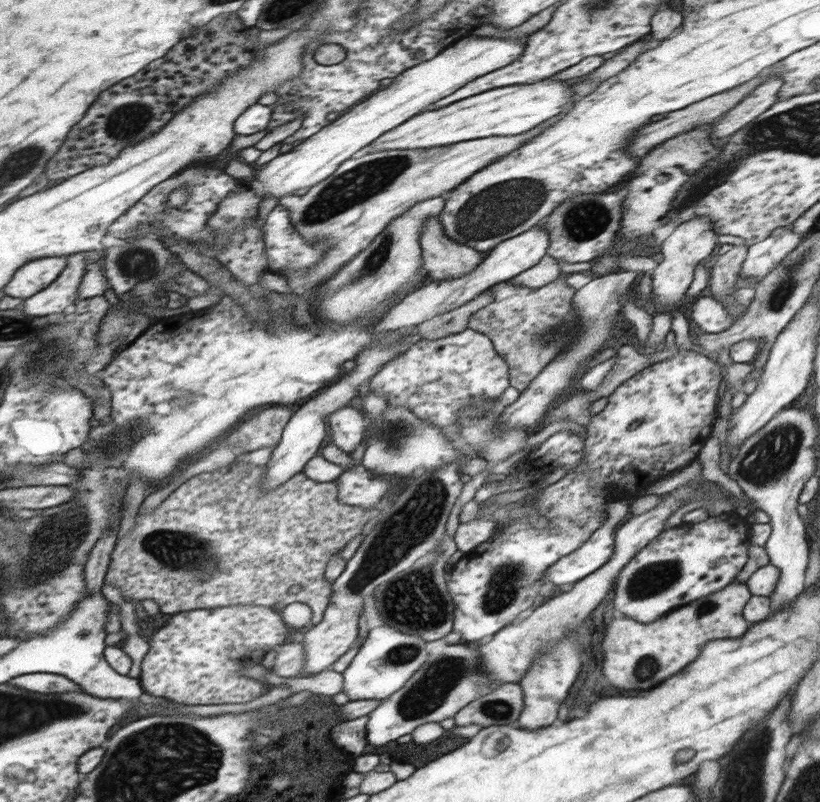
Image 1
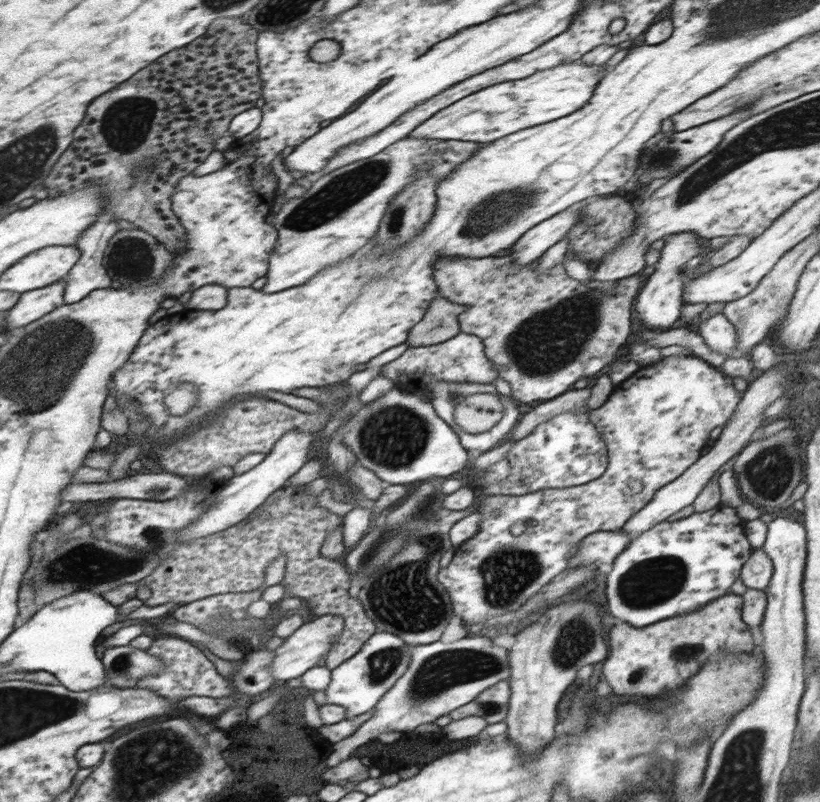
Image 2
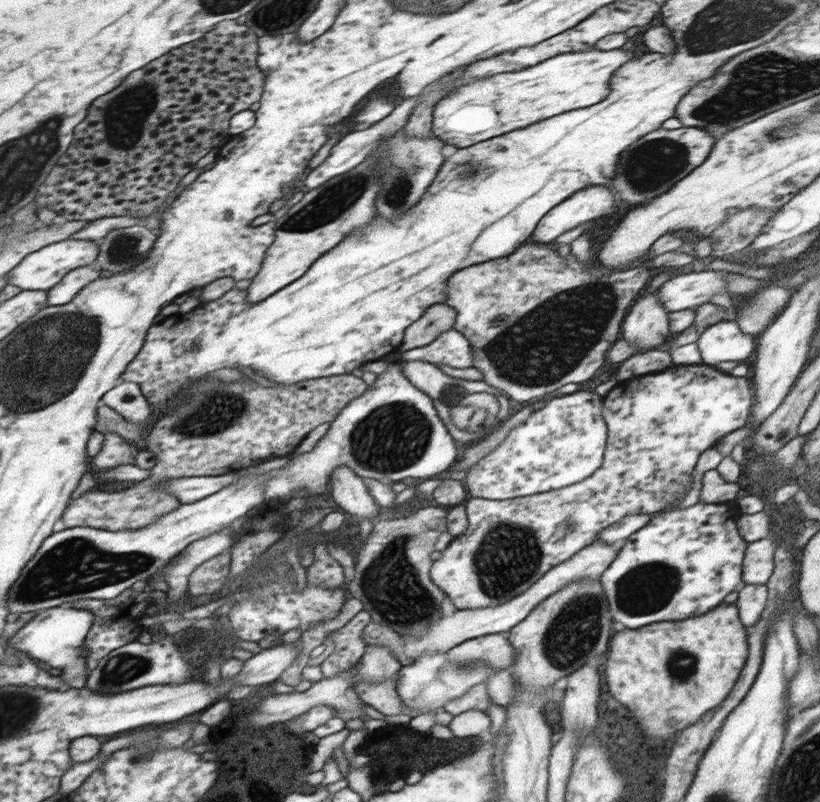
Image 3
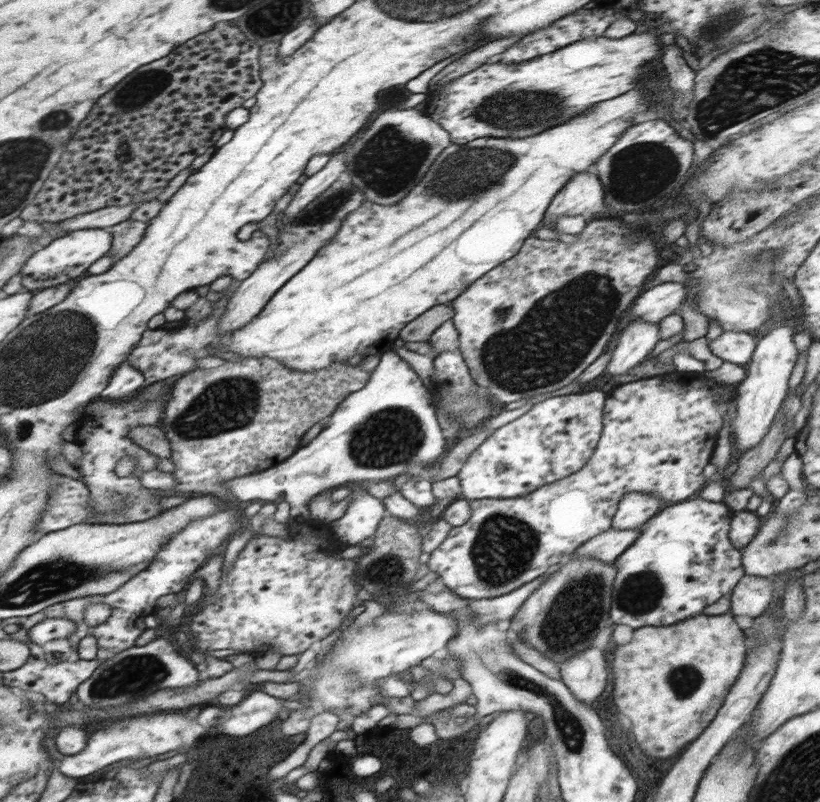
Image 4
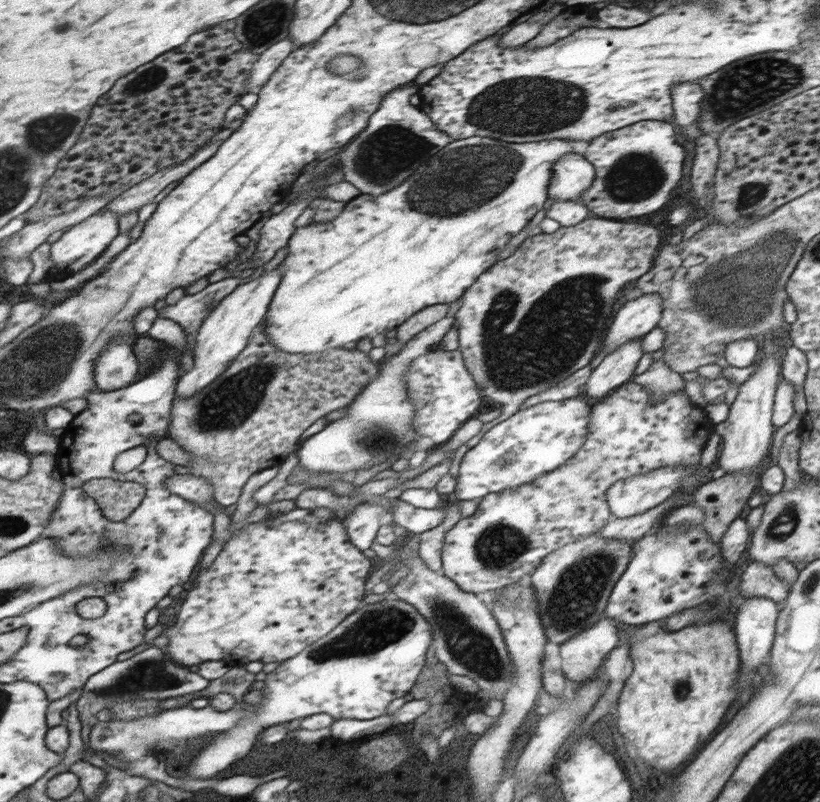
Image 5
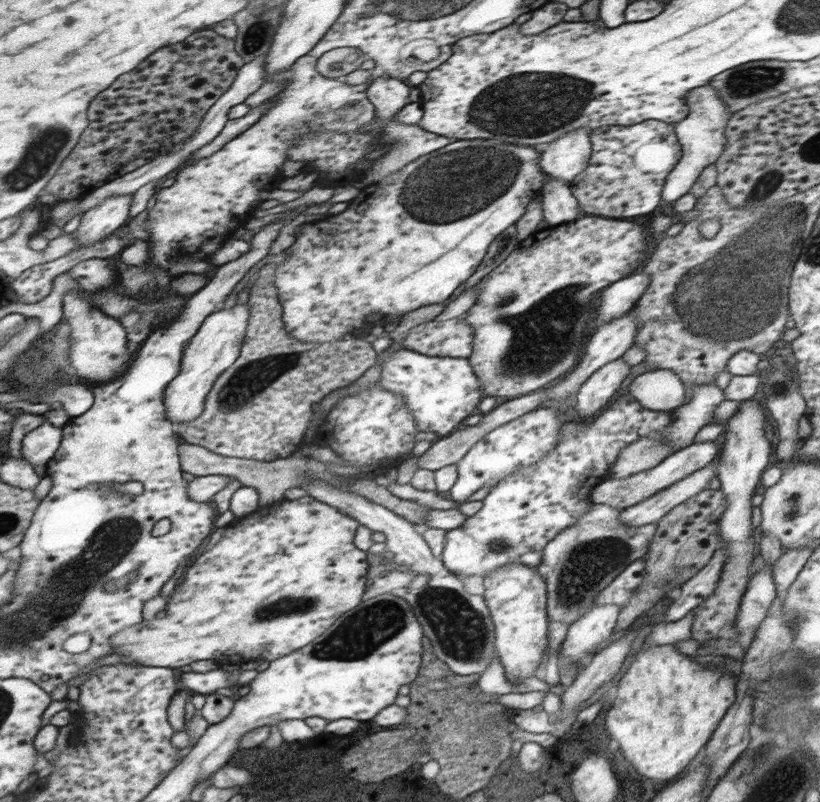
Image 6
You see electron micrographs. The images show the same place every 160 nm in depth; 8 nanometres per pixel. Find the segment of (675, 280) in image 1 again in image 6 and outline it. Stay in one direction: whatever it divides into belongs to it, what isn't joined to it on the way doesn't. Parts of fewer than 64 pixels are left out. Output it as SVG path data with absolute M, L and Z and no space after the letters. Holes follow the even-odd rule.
M620 357L601 366L581 384L574 406L581 419L600 412L610 404L612 400L609 398L616 394L616 390L622 386L622 382L630 374L631 366L623 360L624 357Z

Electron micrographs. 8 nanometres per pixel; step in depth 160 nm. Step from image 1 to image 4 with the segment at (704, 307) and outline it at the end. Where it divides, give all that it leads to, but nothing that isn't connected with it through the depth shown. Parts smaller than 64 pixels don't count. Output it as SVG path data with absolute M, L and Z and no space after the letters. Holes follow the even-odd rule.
M722 331L709 344L714 356L722 358L724 362L744 365L752 358L757 340L747 332Z

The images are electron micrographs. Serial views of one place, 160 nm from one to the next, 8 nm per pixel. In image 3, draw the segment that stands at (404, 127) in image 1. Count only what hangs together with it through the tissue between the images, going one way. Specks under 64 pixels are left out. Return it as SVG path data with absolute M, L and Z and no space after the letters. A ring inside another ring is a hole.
M591 48L588 52L553 56L520 72L477 78L438 100L433 106L431 131L449 145L466 148L564 112L591 107L608 96L611 76L628 60L630 56L624 50L600 52Z

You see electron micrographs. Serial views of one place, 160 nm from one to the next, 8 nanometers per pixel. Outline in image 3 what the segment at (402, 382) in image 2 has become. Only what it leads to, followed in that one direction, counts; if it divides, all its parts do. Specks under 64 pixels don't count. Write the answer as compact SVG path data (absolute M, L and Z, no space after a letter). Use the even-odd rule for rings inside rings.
M452 328L443 332L434 342L400 354L401 362L408 360L421 360L437 366L444 364L452 368L470 368L474 357L470 341Z

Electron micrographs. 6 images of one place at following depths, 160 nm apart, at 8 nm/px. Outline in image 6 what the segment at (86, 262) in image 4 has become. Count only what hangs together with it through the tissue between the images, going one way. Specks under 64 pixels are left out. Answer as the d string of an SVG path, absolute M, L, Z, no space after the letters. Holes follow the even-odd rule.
M117 194L88 209L88 212L81 215L77 229L71 233L73 238L84 247L104 240L126 225L132 199L132 194Z

